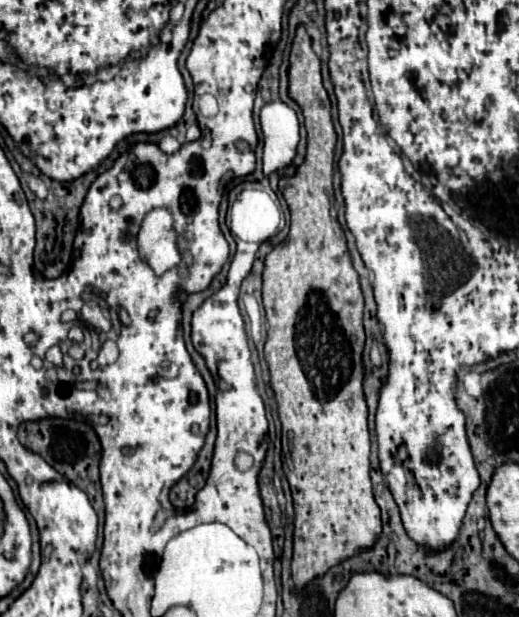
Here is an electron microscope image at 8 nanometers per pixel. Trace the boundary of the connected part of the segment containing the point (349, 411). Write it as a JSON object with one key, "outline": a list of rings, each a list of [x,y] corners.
{"outline":[[[298,25],[296,37],[290,49],[288,67],[288,95],[294,99],[304,115],[308,133],[304,163],[292,177],[280,177],[280,191],[290,207],[290,233],[288,237],[266,255],[262,273],[262,297],[268,319],[268,337],[264,345],[264,357],[270,367],[270,383],[278,403],[278,417],[284,435],[290,435],[290,461],[292,471],[284,469],[292,487],[294,499],[294,559],[292,581],[300,591],[310,579],[324,575],[334,563],[372,547],[382,531],[380,511],[372,495],[370,483],[370,435],[368,435],[368,411],[362,393],[362,349],[364,327],[362,311],[364,297],[358,281],[358,273],[348,257],[346,239],[336,219],[334,191],[332,191],[332,161],[336,147],[336,133],[330,117],[330,99],[320,77],[320,59],[312,51],[310,37],[304,25]]]}

